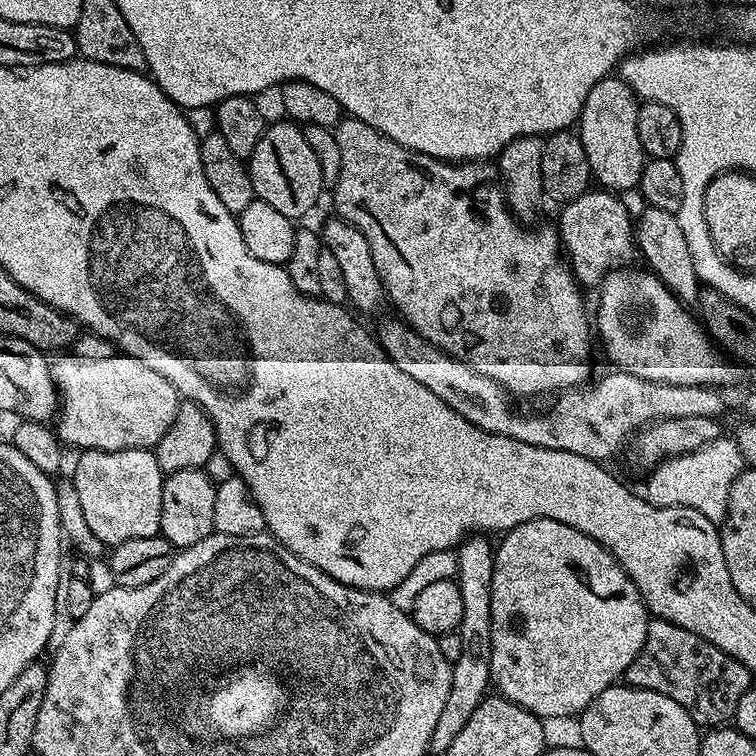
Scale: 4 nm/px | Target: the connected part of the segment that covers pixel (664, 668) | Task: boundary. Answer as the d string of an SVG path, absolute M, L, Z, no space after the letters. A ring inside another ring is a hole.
M659 618L649 619L646 642L624 671L622 680L629 688L654 690L674 698L704 730L727 725L736 715L738 700L754 684L754 677L742 662L730 658L709 640L698 638L698 634Z

